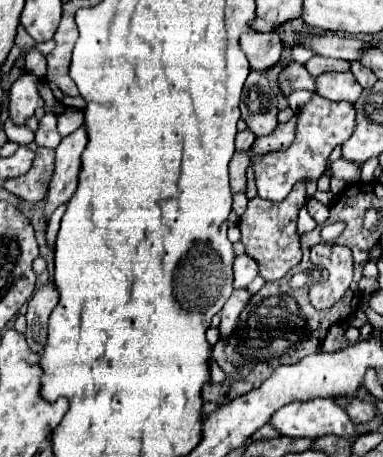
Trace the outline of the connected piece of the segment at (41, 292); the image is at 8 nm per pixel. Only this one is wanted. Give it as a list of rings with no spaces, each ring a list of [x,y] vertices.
[[[50,278],[42,288],[38,288],[34,292],[34,296],[28,302],[28,312],[26,312],[26,322],[28,322],[26,342],[34,344],[34,352],[42,352],[42,348],[46,346],[48,316],[52,314],[52,310],[58,304],[58,296],[60,294],[56,292],[54,278]]]

